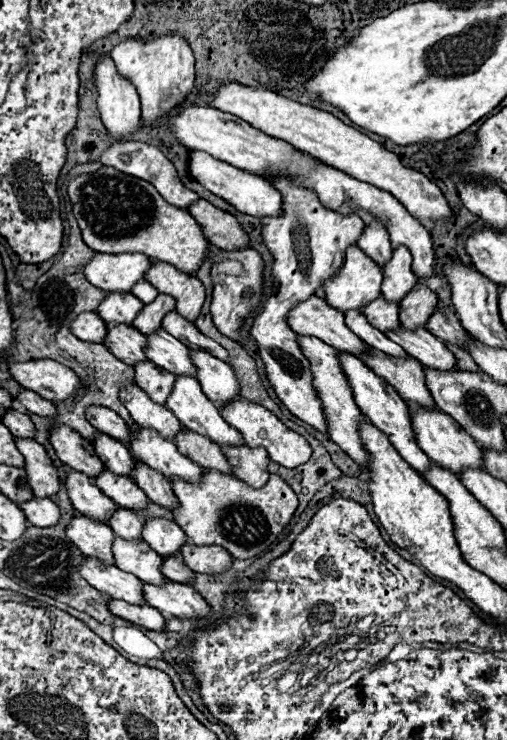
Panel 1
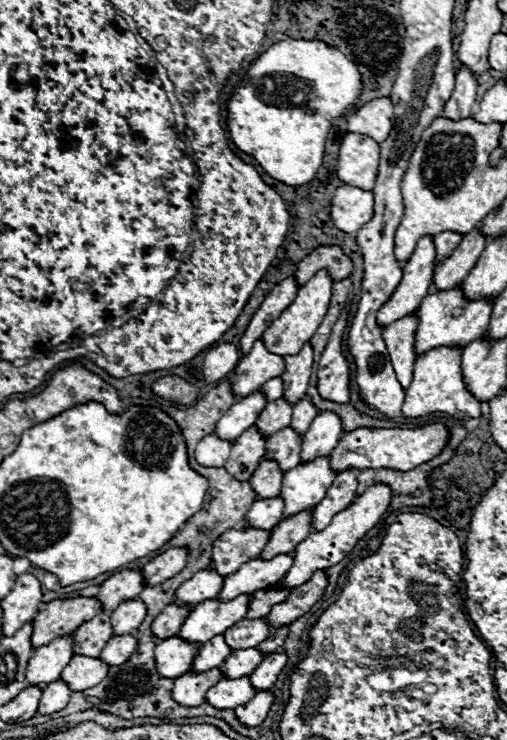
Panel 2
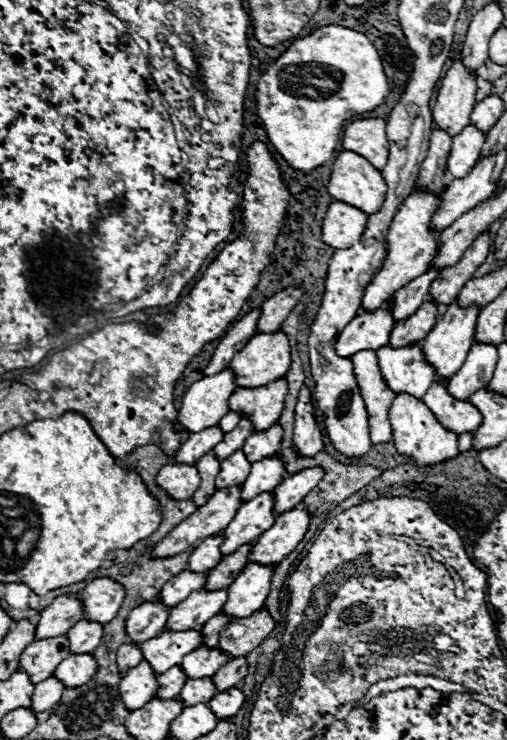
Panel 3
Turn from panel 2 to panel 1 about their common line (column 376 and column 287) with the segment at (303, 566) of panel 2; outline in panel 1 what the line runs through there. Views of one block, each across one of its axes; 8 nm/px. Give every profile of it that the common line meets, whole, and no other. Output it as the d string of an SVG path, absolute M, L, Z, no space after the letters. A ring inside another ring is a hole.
M202 468L200 482L190 484L186 480L172 480L172 490L178 500L172 516L188 540L198 546L222 546L236 560L246 560L260 552L268 552L298 506L294 490L272 472L262 488L252 488L232 474L218 474L216 470Z

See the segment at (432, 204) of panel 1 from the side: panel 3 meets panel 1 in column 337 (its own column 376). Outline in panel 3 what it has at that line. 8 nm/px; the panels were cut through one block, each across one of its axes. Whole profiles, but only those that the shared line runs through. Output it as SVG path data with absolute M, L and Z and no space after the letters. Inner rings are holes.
M362 118L344 126L342 148L366 156L374 168L382 170L388 160L388 140L382 118Z

